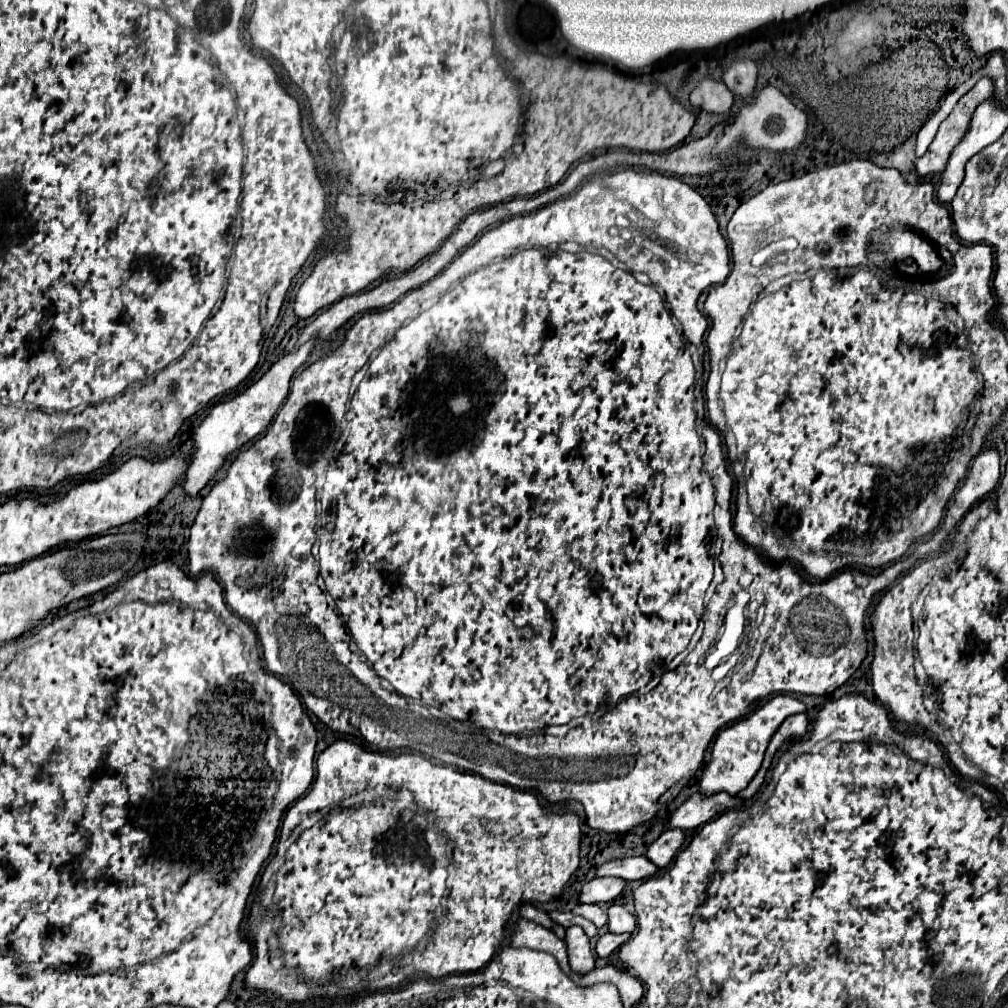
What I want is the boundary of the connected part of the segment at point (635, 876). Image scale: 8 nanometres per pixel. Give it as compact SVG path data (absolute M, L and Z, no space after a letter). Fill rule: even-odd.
M646 856L610 860L610 862L604 862L596 872L596 876L612 876L612 878L620 878L626 882L650 878L654 874L656 874L656 866Z

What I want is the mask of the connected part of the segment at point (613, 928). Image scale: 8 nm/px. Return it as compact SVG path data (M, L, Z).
M612 904L606 914L608 914L608 930L610 932L628 932L628 934L634 932L636 918L624 906Z

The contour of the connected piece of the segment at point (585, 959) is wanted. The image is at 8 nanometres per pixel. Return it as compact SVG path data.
M580 926L568 928L564 942L568 946L568 960L572 970L590 972L594 968L594 954L592 954L588 938L584 936L584 930Z

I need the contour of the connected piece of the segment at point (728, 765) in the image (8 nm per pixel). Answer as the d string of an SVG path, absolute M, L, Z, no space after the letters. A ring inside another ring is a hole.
M778 694L772 700L768 700L758 712L750 714L748 718L742 718L740 722L734 722L732 726L726 726L716 736L716 742L712 744L710 760L700 778L700 794L710 796L716 792L730 792L730 796L734 796L736 792L744 790L748 782L754 778L754 774L758 772L772 734L788 716L798 712L806 712L806 706L800 700L788 694Z

